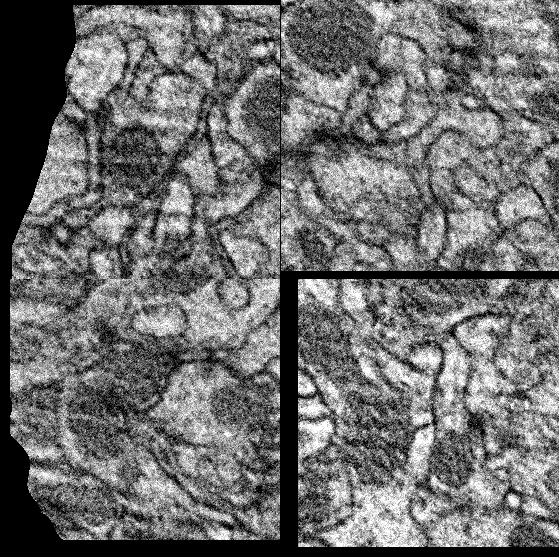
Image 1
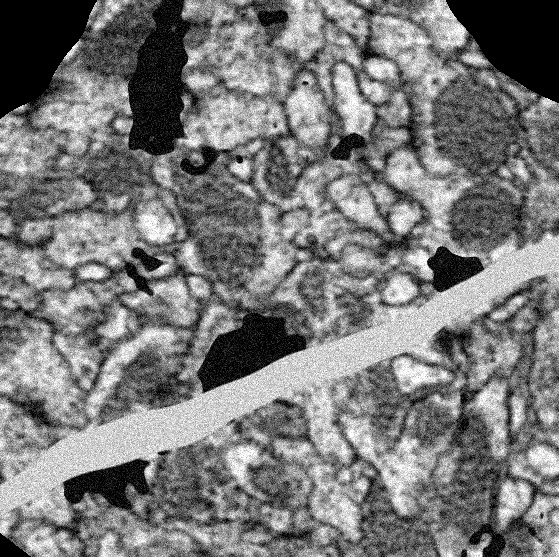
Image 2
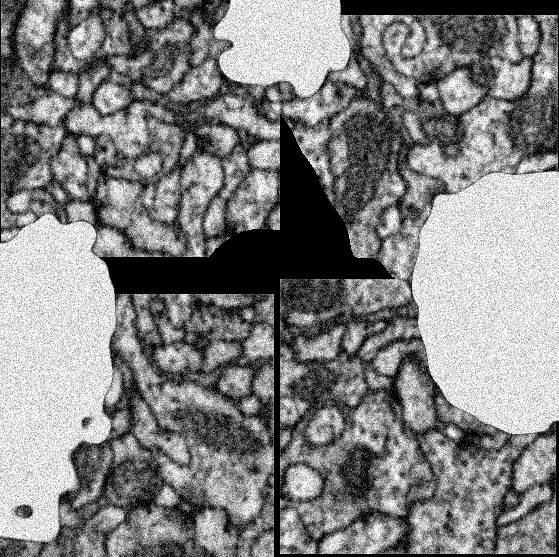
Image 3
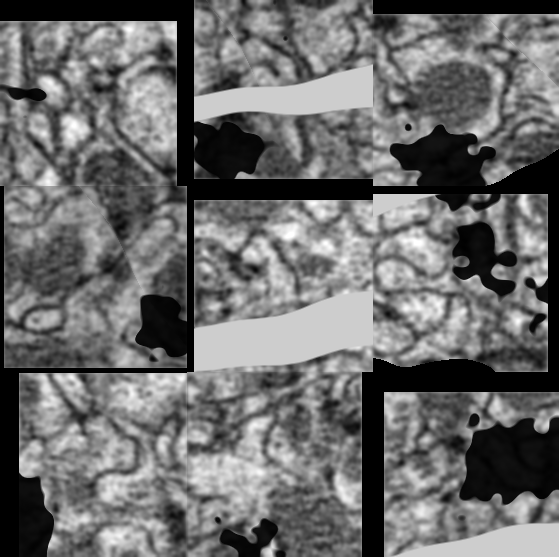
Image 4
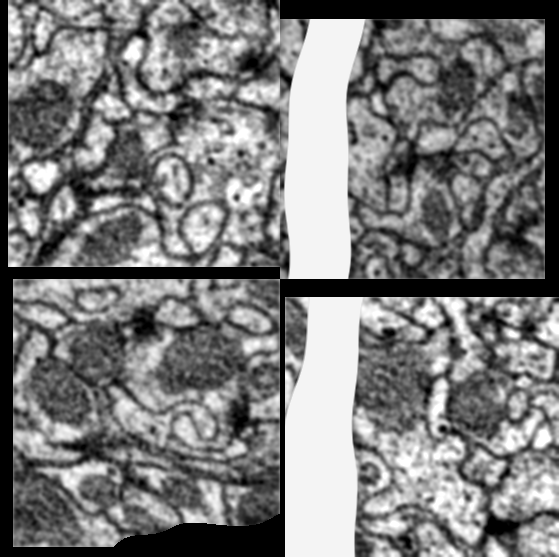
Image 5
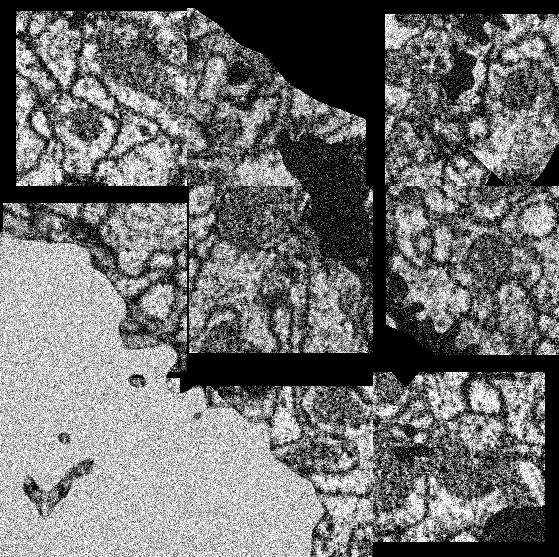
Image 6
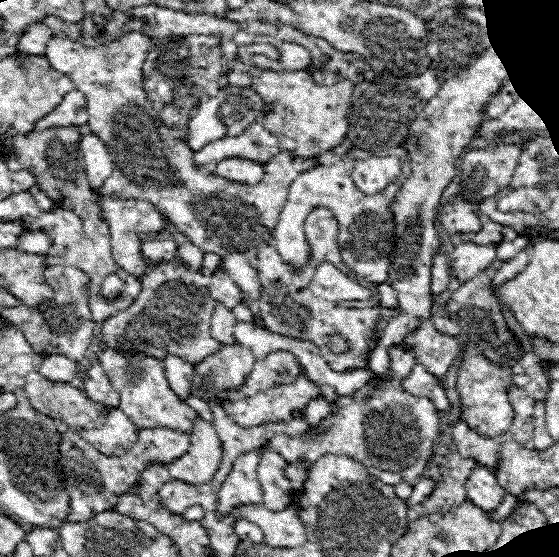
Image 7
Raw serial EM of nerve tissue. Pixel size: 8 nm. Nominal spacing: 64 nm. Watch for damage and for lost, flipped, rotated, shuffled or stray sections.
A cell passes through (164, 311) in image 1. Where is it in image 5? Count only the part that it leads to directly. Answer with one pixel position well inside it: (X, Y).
(94, 302)

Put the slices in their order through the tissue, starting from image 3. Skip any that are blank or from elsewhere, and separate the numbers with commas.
3, 5, 4, 1, 7, 6, 2

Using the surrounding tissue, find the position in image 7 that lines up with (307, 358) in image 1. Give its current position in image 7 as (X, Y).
(237, 197)

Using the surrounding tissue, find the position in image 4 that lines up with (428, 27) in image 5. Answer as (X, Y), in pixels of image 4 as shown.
(140, 523)

